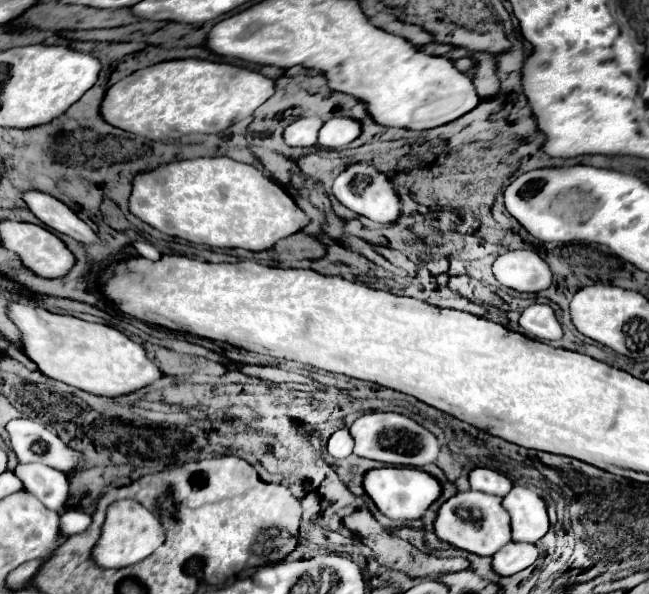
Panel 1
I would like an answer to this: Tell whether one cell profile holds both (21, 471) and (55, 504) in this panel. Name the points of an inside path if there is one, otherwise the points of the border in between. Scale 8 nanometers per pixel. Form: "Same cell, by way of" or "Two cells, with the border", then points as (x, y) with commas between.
Same cell, by way of (58, 492)

